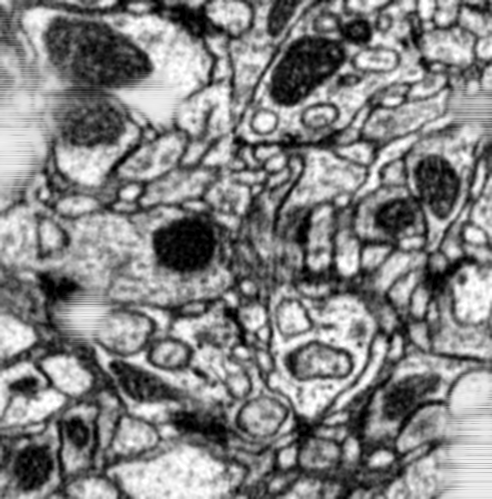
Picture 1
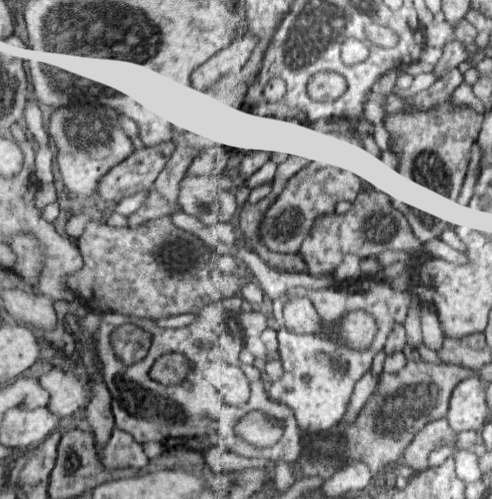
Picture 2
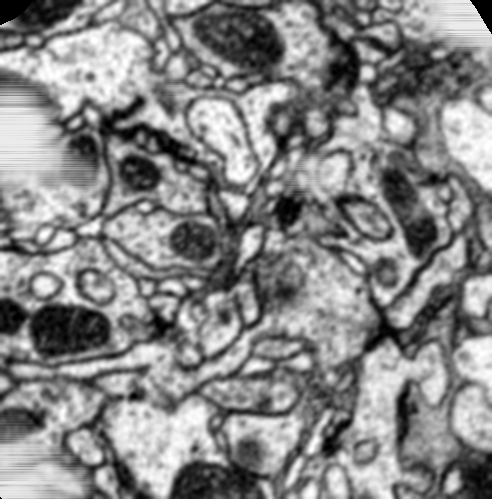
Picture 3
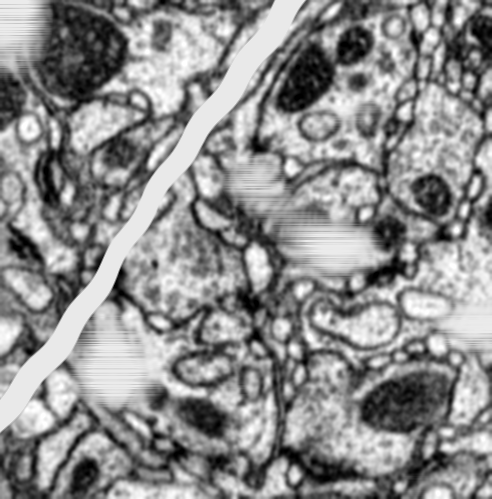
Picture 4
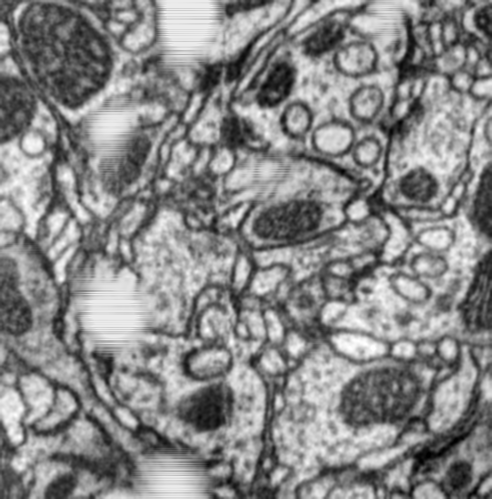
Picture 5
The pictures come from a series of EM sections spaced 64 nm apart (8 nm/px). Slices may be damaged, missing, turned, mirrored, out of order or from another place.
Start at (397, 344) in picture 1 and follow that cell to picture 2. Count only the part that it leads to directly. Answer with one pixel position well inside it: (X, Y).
(395, 362)

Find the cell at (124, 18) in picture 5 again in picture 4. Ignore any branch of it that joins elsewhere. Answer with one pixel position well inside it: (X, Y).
(143, 0)

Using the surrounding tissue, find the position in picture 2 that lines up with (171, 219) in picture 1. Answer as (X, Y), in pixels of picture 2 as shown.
(159, 233)

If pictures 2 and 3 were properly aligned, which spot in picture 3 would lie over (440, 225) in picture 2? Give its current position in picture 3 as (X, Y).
(81, 127)

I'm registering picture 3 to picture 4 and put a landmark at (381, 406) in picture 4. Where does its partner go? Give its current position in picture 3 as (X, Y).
(266, 57)

